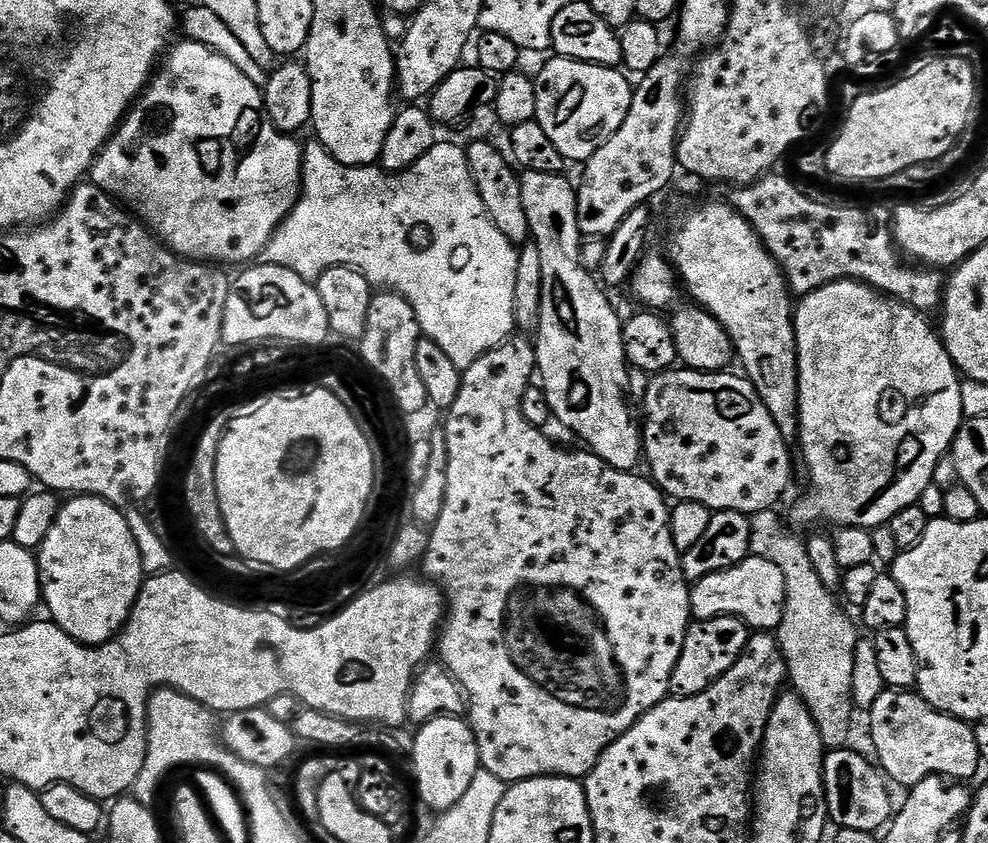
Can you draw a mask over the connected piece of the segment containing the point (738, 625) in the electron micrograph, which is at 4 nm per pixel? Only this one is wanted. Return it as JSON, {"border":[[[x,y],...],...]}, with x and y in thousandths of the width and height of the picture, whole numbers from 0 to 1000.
{"border":[[[728,731],[697,739],[690,776],[682,790],[680,821],[685,827],[705,826],[706,822],[714,821],[743,790],[743,785],[757,765],[758,753],[757,741],[752,740],[746,731]]]}

